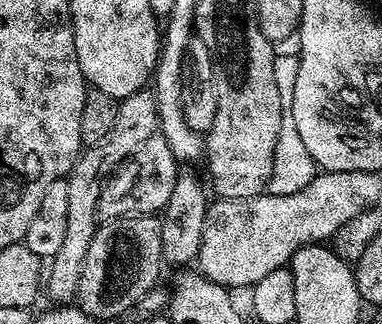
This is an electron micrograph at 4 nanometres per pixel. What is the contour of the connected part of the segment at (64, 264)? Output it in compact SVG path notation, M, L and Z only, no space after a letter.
M143 90L128 94L128 98L118 101L116 123L112 125L112 130L108 130L100 143L89 145L79 155L70 175L65 177L68 182L68 230L64 233L60 250L56 250L56 254L49 257L48 267L44 272L44 292L55 300L55 305L70 306L75 303L80 274L84 274L84 258L88 258L88 246L92 246L92 238L100 223L98 203L106 181L130 159L130 155L141 144L148 142L148 138L152 138L157 132L158 111L153 91Z

